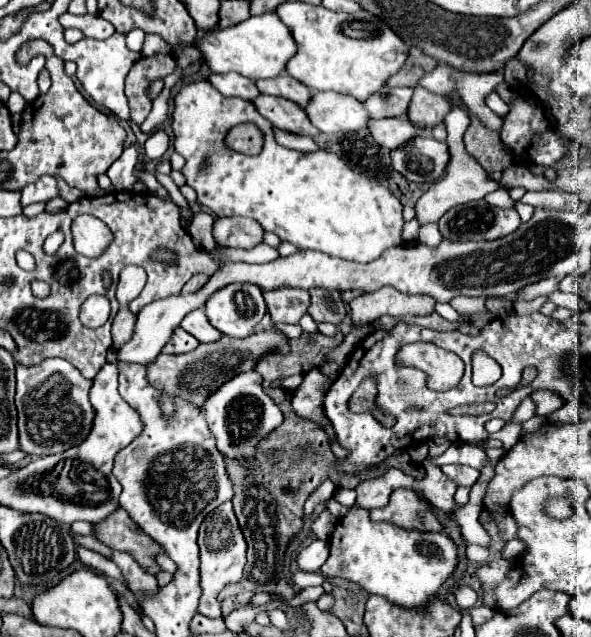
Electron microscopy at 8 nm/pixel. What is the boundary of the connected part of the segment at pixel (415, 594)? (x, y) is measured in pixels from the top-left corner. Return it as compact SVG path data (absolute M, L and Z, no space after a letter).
M352 506L344 518L338 520L332 536L330 536L330 556L322 564L320 572L324 576L342 576L346 580L358 582L368 594L376 594L392 602L394 606L400 606L404 610L426 610L426 604L438 596L444 582L454 574L458 564L458 546L452 538L448 538L444 532L432 534L432 532L406 532L398 526L388 524L376 524L370 520L368 510L360 506Z

